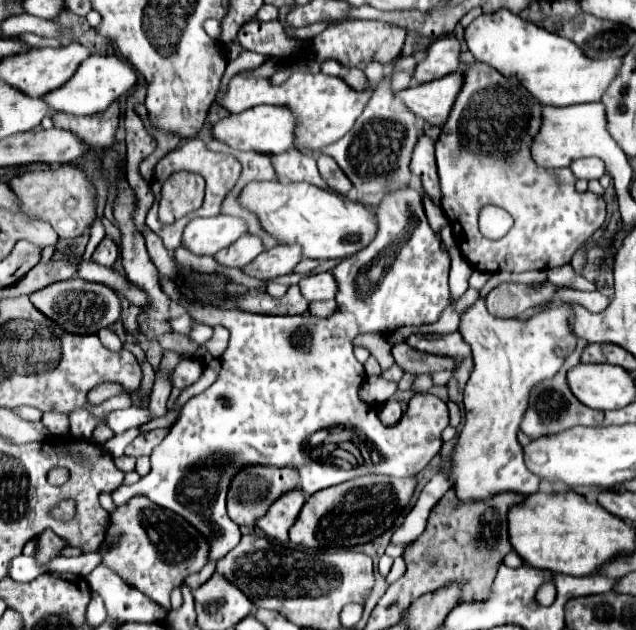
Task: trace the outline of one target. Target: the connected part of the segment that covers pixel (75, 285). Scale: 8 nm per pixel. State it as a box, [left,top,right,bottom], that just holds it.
[31,277,119,335]

